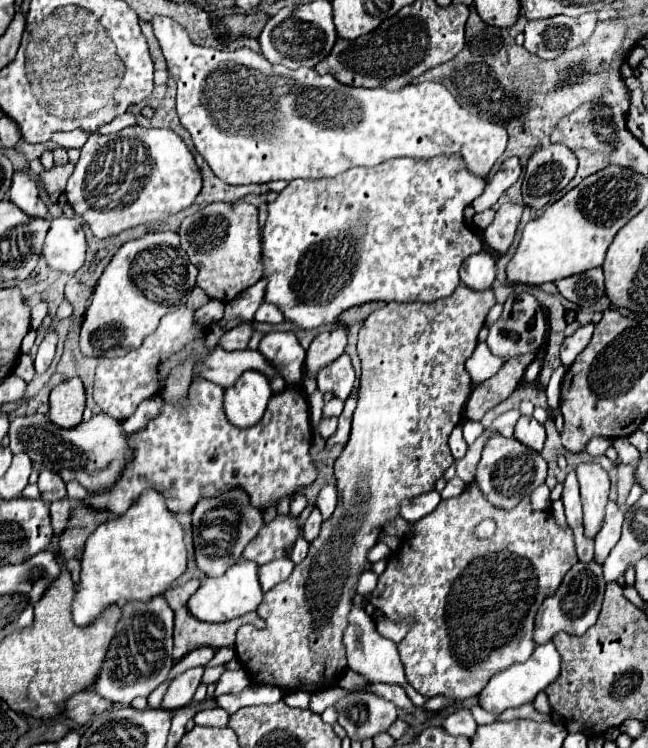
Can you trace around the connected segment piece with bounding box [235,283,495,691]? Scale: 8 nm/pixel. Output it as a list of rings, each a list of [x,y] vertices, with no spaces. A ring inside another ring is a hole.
[[[461,283],[455,289],[455,293],[451,297],[447,297],[447,299],[439,299],[439,301],[433,301],[433,303],[387,303],[383,309],[371,313],[363,321],[363,327],[359,331],[359,341],[357,341],[357,353],[359,353],[359,359],[361,359],[361,383],[359,383],[359,389],[357,389],[357,409],[353,413],[351,437],[349,437],[343,453],[335,461],[335,477],[337,477],[337,491],[339,491],[337,509],[331,515],[331,519],[323,521],[323,527],[321,527],[319,537],[309,545],[307,557],[299,565],[295,565],[293,575],[289,579],[285,579],[283,583],[275,585],[271,591],[265,593],[263,603],[257,609],[259,617],[265,621],[265,627],[263,629],[255,629],[253,625],[243,625],[237,631],[237,641],[235,641],[237,659],[249,671],[249,675],[251,675],[251,679],[255,683],[259,683],[259,685],[275,685],[275,687],[281,687],[283,691],[303,689],[301,683],[299,683],[299,679],[303,679],[305,685],[331,687],[331,685],[337,683],[337,673],[341,673],[343,669],[347,669],[345,647],[343,647],[343,629],[347,627],[347,615],[349,615],[349,611],[353,607],[351,599],[355,595],[357,579],[365,571],[365,565],[367,565],[367,557],[365,555],[377,543],[377,537],[381,535],[381,529],[383,529],[385,521],[395,519],[399,515],[399,503],[403,499],[411,499],[411,497],[417,497],[417,495],[423,495],[423,493],[429,493],[431,489],[435,489],[437,479],[441,479],[443,473],[445,473],[445,469],[453,463],[453,457],[451,457],[447,439],[449,439],[451,431],[455,429],[455,425],[459,423],[461,413],[463,413],[463,407],[465,407],[465,401],[469,399],[469,393],[473,389],[471,377],[465,371],[465,361],[471,357],[471,353],[473,353],[473,349],[477,345],[477,335],[479,335],[479,331],[481,331],[481,327],[485,323],[487,311],[493,305],[495,305],[493,289],[489,289],[489,291],[471,291],[467,285]]]

